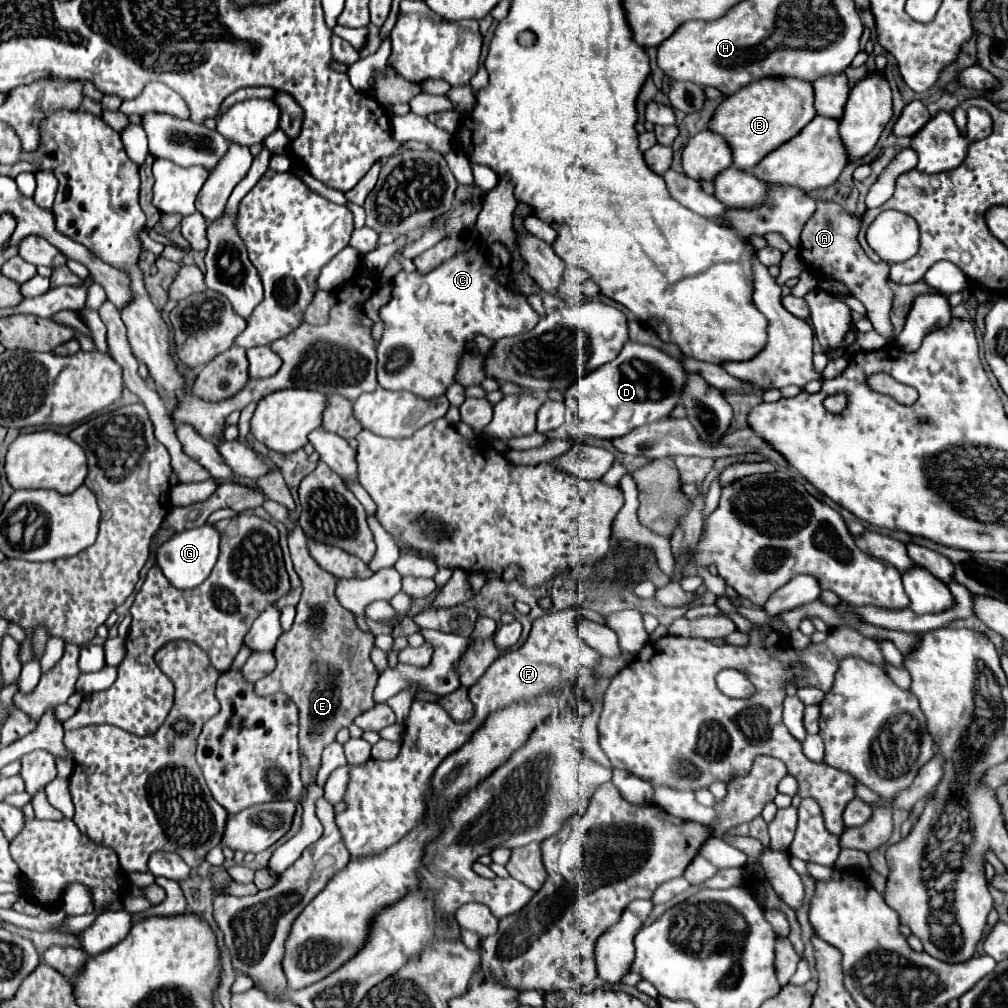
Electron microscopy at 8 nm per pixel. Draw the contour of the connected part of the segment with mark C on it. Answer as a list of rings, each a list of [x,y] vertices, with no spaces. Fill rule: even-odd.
[[[464,234],[446,238],[460,238],[466,250],[456,252],[428,274],[400,270],[392,280],[392,298],[380,310],[384,334],[378,344],[378,384],[386,390],[408,390],[420,398],[442,396],[454,382],[456,362],[468,340],[478,334],[490,340],[518,336],[540,320],[526,296],[510,292],[496,280],[498,268],[488,264],[478,238]]]

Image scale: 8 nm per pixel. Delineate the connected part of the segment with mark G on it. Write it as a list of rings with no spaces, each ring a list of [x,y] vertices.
[[[204,524],[194,530],[176,532],[174,536],[170,536],[166,542],[162,542],[156,548],[156,566],[160,568],[160,572],[166,576],[166,580],[172,586],[194,588],[202,584],[208,578],[210,570],[214,568],[218,558],[218,542],[220,542],[220,536],[210,524]]]

